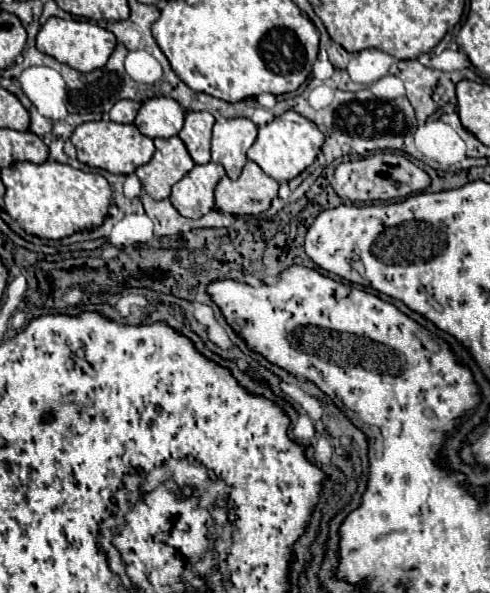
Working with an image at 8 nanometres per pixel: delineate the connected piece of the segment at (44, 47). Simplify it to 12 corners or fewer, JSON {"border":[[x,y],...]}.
{"border":[[49,18],[39,52],[79,72],[101,68],[115,36],[85,20]]}

